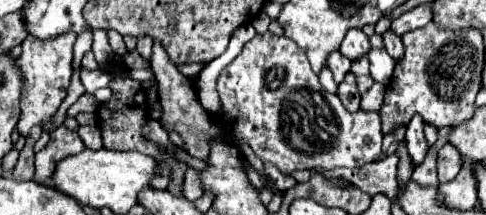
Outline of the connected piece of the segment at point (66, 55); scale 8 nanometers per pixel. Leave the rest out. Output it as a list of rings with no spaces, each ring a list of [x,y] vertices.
[[[62,33],[50,39],[28,37],[22,43],[22,55],[18,57],[18,67],[22,69],[24,89],[22,89],[22,113],[18,121],[20,135],[28,135],[34,125],[46,125],[50,117],[58,111],[60,103],[66,97],[68,81],[72,75],[72,47],[76,33]]]

